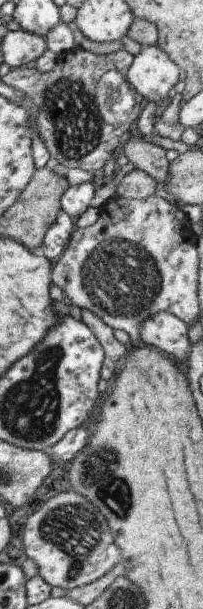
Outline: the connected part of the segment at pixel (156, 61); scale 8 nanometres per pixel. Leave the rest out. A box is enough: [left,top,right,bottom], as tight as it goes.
[124,45,178,102]

